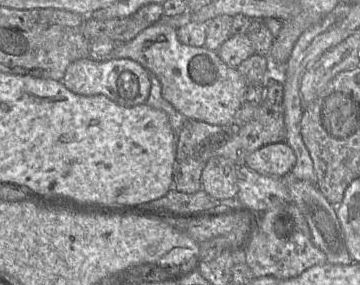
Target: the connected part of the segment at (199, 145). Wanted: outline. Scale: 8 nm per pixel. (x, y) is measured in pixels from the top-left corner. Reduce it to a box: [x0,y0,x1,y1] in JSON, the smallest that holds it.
[173,103,286,194]

